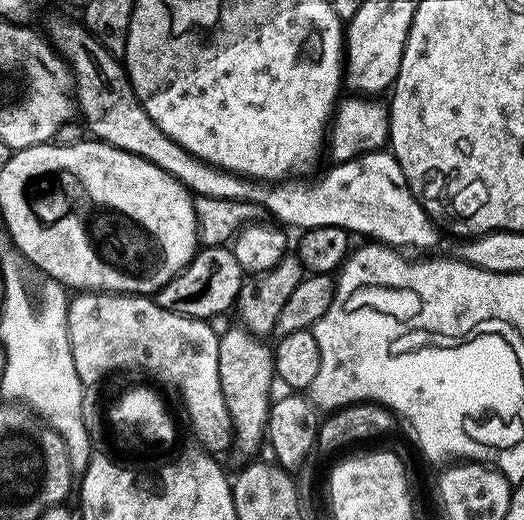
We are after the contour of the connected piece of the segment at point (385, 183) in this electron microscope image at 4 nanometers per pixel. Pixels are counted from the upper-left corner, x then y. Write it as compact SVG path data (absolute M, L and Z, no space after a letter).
M55 20L49 28L49 40L55 49L65 57L73 71L73 87L75 89L75 104L85 115L89 128L94 137L105 141L106 144L114 144L116 148L127 150L147 162L162 168L167 174L171 174L181 184L189 189L194 197L206 196L209 200L243 200L251 204L258 204L266 213L269 212L274 221L288 226L290 229L304 230L318 228L319 226L339 226L350 234L372 238L392 248L397 249L402 243L411 243L419 249L433 250L437 244L438 225L426 214L423 206L415 198L415 194L409 189L407 178L399 166L399 162L393 157L392 151L380 150L364 152L351 161L334 163L326 176L318 178L314 184L308 184L305 178L286 178L280 182L266 182L247 176L238 176L236 172L228 172L226 168L217 168L214 164L208 164L206 160L200 160L193 156L179 142L175 142L143 110L143 106L137 101L133 92L133 85L129 83L129 77L124 65L113 56L97 39L91 35L82 23L77 24L69 20Z

